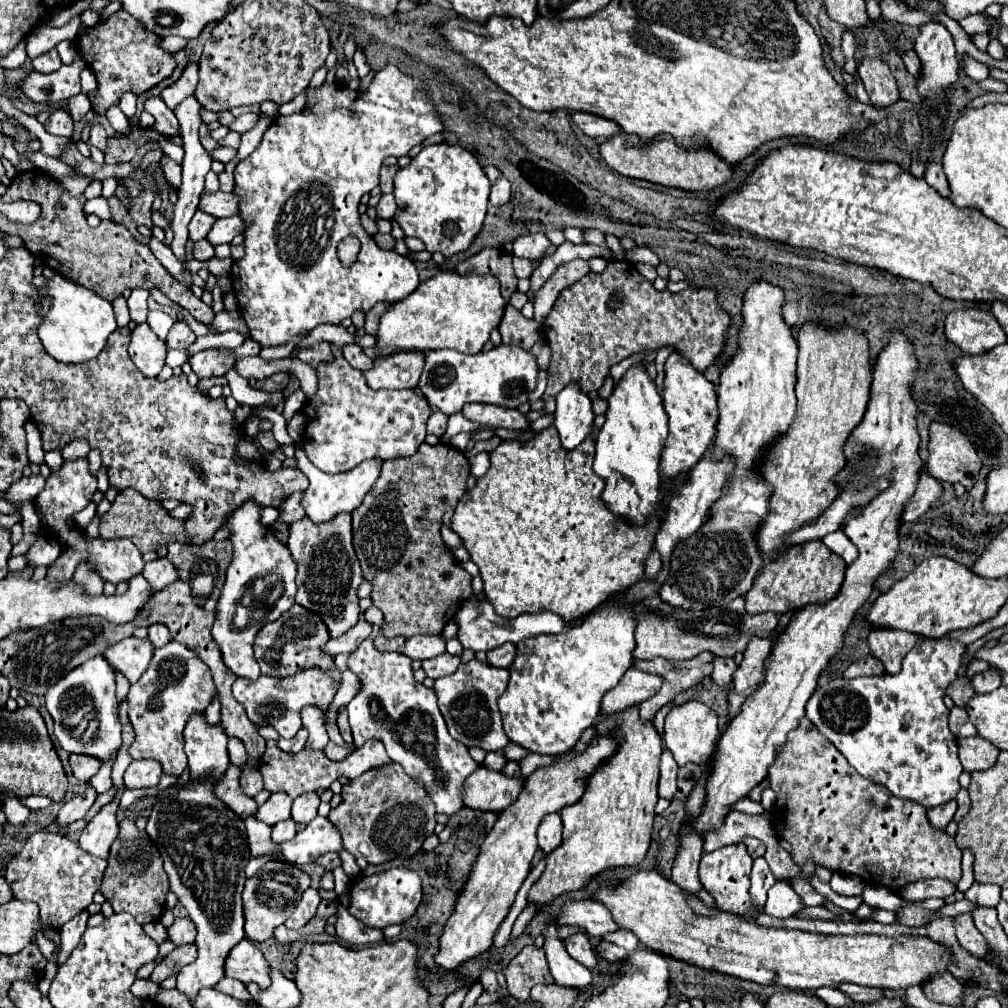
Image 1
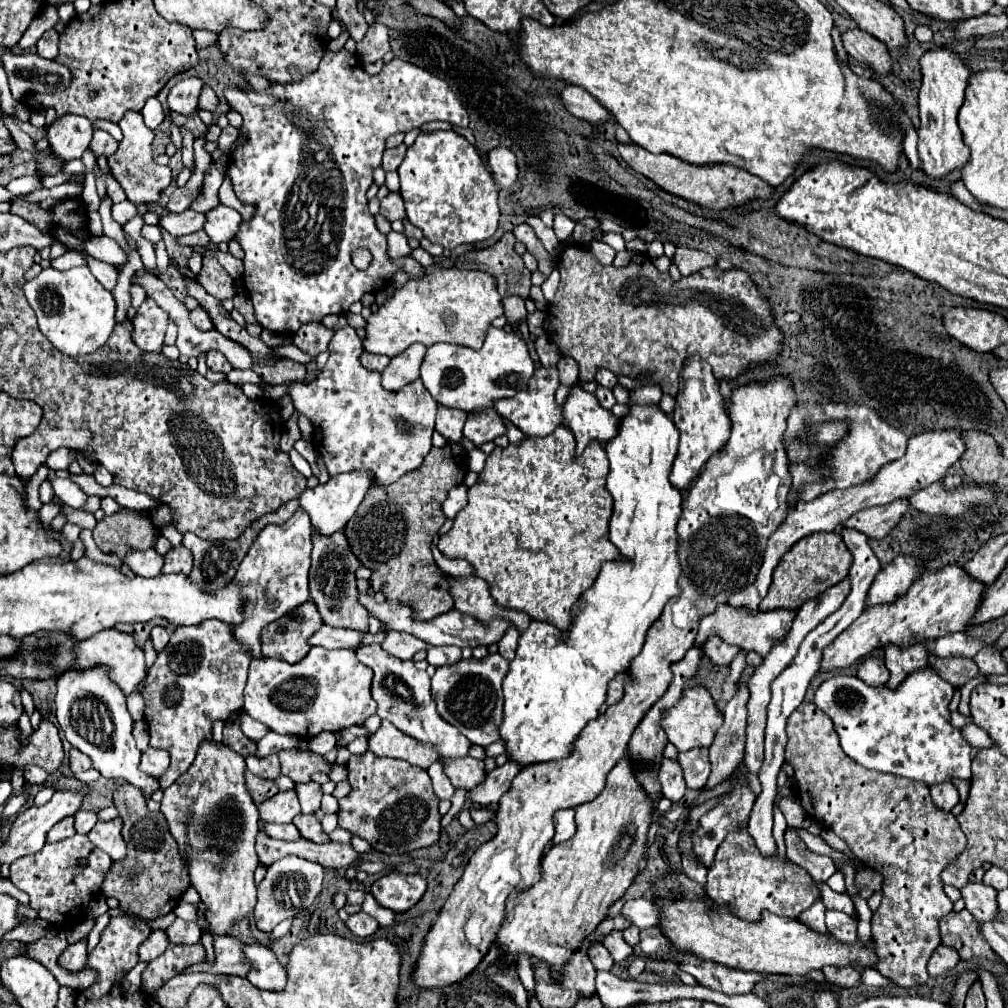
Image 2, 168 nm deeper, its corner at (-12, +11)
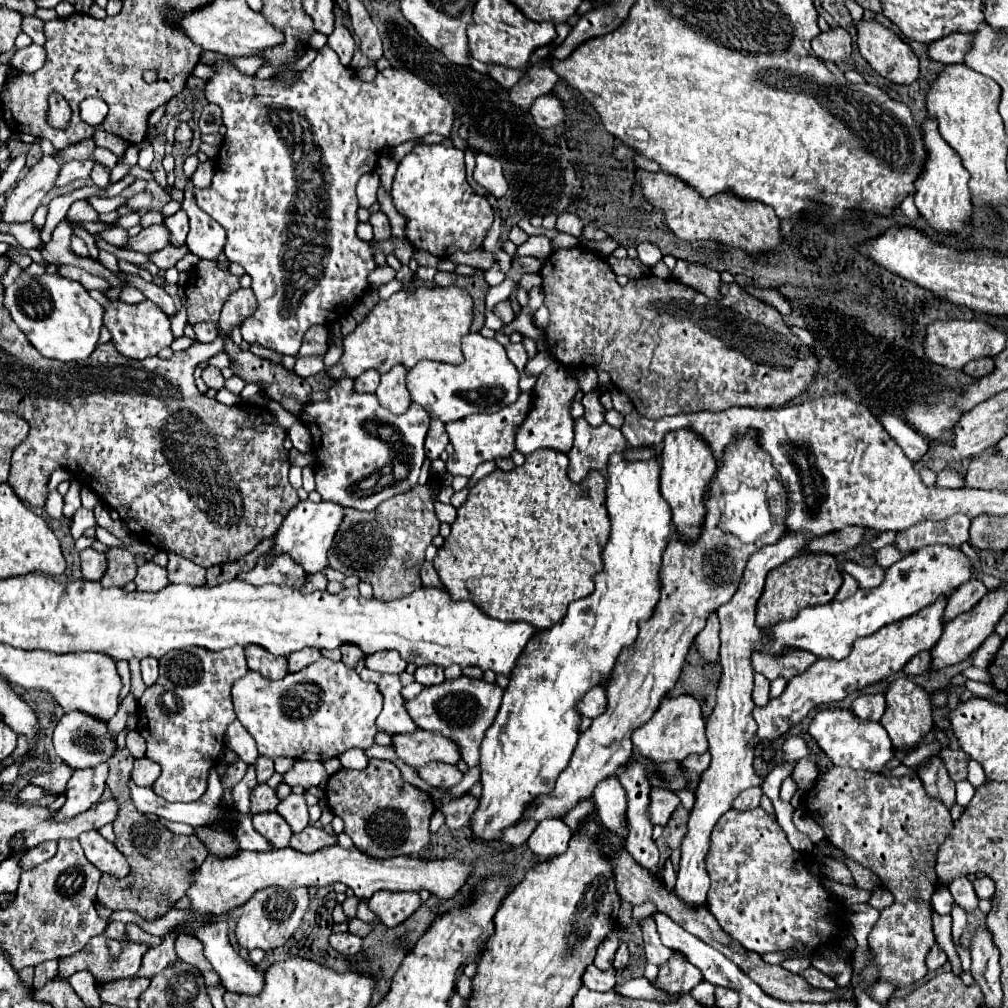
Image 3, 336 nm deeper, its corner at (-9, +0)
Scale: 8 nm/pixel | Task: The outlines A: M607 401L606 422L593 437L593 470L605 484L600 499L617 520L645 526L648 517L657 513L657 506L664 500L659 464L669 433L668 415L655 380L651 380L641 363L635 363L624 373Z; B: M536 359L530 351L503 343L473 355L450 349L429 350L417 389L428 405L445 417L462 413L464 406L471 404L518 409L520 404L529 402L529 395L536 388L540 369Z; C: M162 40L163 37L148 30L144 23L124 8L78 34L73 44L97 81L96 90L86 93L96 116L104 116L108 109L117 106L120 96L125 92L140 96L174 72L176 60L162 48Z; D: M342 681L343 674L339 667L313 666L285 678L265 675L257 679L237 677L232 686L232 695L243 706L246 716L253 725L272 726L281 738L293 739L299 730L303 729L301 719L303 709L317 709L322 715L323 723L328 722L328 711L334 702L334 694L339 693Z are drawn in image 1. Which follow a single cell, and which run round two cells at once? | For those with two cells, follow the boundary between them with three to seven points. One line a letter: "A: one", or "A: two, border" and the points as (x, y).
A: one
B: one
C: one
D: one

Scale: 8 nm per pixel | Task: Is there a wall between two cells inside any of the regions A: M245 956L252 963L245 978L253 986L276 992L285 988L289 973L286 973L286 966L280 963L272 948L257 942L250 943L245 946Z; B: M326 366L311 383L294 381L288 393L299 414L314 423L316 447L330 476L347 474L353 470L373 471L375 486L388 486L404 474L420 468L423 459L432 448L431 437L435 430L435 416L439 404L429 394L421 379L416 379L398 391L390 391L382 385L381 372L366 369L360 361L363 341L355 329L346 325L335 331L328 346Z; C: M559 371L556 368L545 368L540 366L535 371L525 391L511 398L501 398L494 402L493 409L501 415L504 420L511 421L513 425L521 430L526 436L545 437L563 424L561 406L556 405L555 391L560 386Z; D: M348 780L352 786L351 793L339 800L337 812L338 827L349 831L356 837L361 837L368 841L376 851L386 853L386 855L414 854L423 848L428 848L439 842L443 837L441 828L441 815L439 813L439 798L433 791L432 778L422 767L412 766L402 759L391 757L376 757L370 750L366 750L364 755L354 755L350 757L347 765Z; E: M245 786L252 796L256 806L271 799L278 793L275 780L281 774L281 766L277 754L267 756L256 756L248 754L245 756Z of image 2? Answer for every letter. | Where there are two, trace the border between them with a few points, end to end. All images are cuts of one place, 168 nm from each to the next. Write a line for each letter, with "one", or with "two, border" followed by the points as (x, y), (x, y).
A: one
B: one
C: one
D: one
E: two, border (247, 770), (261, 776), (274, 781)

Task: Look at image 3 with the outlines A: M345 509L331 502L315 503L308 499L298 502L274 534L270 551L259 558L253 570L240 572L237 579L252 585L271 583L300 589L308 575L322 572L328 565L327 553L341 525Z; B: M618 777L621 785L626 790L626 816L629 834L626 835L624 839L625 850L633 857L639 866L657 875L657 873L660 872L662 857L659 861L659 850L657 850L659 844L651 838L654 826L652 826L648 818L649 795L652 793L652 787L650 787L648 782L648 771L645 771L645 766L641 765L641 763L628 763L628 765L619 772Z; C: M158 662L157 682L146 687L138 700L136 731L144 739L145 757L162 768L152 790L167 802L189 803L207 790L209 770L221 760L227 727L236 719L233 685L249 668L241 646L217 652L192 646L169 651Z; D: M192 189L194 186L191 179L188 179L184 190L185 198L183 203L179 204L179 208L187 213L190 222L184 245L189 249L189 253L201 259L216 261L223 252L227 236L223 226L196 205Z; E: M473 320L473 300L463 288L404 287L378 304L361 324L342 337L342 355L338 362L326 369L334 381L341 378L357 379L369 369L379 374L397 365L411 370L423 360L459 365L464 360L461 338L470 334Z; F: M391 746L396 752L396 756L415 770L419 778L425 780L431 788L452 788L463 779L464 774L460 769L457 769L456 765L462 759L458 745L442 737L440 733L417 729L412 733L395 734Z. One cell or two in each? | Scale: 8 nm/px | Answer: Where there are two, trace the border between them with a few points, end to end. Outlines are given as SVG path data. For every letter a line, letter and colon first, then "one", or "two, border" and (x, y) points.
A: two, border (264, 556), (265, 563), (268, 565), (272, 563), (276, 556), (286, 553), (308, 574)
B: one
C: one
D: one
E: one
F: two, border (455, 765), (444, 761), (428, 761), (415, 770)

